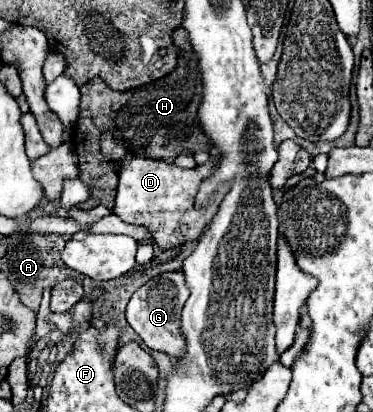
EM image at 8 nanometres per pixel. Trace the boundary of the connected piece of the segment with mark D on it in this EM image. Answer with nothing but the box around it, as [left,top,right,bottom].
[101,134,215,250]

